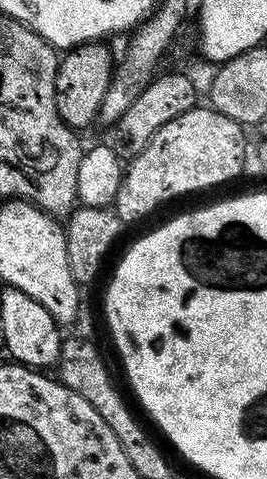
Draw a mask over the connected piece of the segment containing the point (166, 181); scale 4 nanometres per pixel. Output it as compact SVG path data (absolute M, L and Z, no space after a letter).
M194 107L186 113L178 113L161 122L159 131L153 133L151 143L143 147L143 151L132 158L133 161L124 166L121 175L121 186L117 192L115 208L122 222L137 221L145 219L152 205L166 197L169 200L177 196L185 196L184 189L194 188L196 185L209 185L212 181L218 181L220 186L225 183L222 177L229 182L237 179L241 173L241 164L245 161L245 133L246 130L235 119L227 119L219 111L211 107Z

